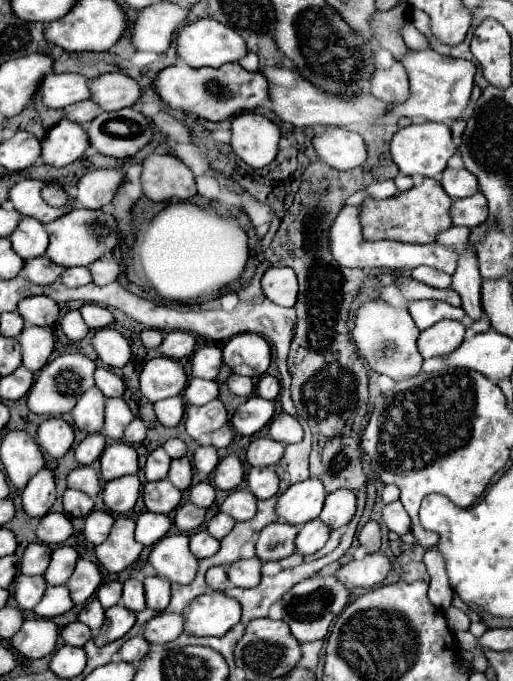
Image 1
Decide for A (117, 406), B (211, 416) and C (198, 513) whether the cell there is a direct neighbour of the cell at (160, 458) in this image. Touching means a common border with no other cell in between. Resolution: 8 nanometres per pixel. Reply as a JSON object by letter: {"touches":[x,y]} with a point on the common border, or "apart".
{"A":"apart","B":"apart","C":"apart"}

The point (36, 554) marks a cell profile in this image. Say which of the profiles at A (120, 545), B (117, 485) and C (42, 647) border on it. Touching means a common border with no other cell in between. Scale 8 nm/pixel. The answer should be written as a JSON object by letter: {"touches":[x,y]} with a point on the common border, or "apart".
{"A":"apart","B":"apart","C":"apart"}

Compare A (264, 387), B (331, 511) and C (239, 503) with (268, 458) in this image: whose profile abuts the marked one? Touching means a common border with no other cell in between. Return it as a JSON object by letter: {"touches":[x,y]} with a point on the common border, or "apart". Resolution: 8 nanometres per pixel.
{"A":"apart","B":"apart","C":"apart"}

